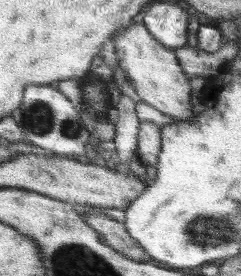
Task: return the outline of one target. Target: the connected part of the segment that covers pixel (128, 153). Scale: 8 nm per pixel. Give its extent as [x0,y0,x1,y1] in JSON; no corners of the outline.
[113,95,140,170]

